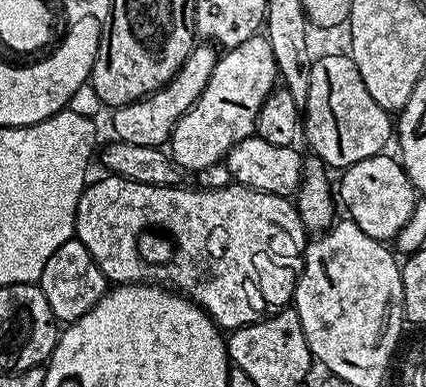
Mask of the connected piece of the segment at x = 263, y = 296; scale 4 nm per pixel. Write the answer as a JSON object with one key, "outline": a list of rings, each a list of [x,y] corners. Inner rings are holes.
{"outline":[[[106,173],[103,176],[103,179],[98,179],[95,183],[93,180],[83,191],[80,201],[76,205],[74,234],[82,242],[84,249],[88,249],[88,253],[92,253],[92,261],[96,261],[96,265],[100,265],[100,269],[111,284],[153,283],[176,289],[177,294],[193,299],[219,329],[233,329],[246,327],[250,323],[259,323],[267,315],[291,306],[294,298],[294,287],[298,283],[306,254],[308,232],[302,224],[300,213],[295,204],[287,196],[264,193],[260,189],[252,189],[246,187],[243,183],[233,181],[227,182],[227,187],[214,187],[211,191],[193,191],[192,188],[186,187],[187,185],[157,187],[156,185],[144,185],[140,181],[125,179],[119,175]]]}

